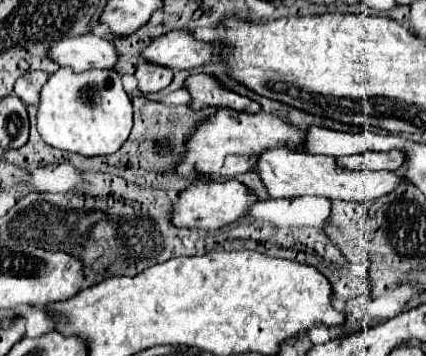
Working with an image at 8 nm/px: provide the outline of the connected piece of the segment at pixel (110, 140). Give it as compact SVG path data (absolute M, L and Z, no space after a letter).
M69 66L49 76L41 90L37 110L37 130L41 138L61 150L83 156L113 154L127 140L133 126L133 104L123 90L121 76L115 70L73 72Z

